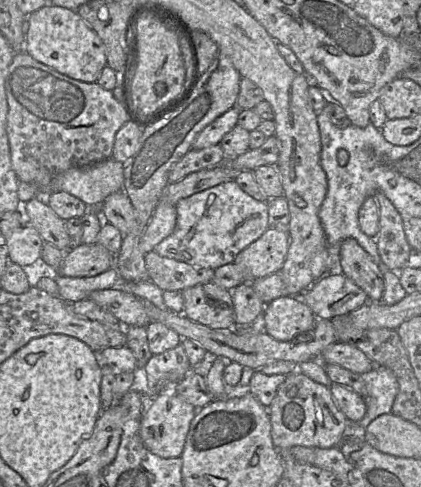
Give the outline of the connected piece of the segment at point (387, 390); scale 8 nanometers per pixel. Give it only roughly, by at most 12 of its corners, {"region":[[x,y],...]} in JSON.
{"region":[[380,365],[361,374],[366,414],[349,422],[344,437],[362,437],[377,417],[392,411],[399,385]]}

